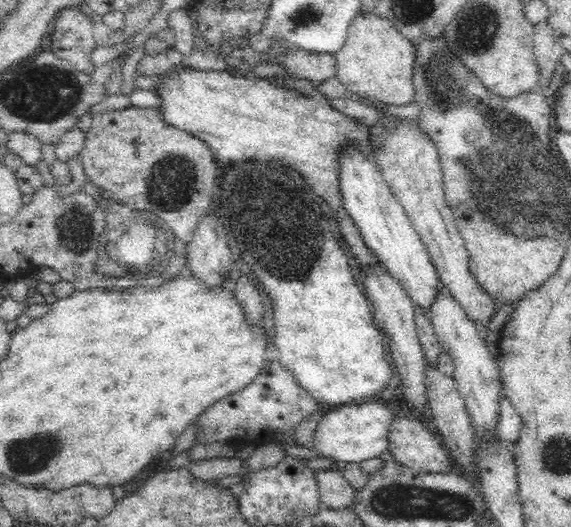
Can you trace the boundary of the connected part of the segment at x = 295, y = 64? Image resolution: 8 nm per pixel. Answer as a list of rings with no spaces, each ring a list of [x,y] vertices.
[[[293,51],[283,64],[288,72],[297,79],[307,79],[310,82],[321,82],[336,76],[338,64],[335,55],[319,55]]]

